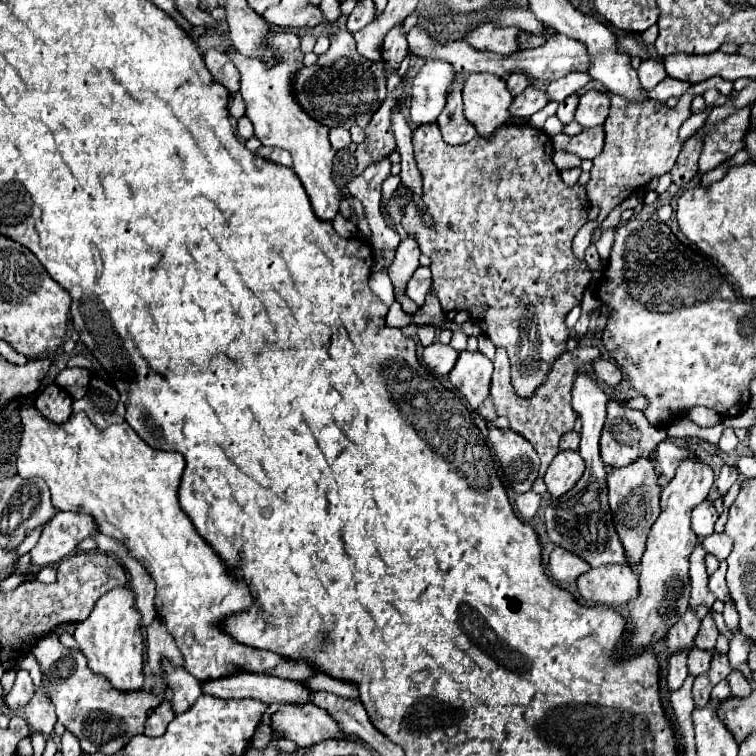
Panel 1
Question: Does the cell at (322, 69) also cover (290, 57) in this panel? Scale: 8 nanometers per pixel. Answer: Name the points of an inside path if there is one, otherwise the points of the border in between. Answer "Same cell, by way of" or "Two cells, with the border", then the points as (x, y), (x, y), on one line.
Two cells, with the border (304, 66), (295, 72), (294, 79), (292, 79), (292, 91), (294, 91), (294, 95), (298, 99), (301, 108), (311, 118), (323, 124)

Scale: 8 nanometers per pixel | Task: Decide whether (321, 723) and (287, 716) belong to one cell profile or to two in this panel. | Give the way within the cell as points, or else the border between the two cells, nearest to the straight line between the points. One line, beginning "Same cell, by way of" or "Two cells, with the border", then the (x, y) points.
Same cell, by way of (321, 721), (314, 717)

